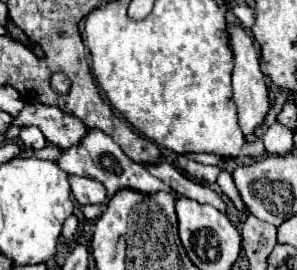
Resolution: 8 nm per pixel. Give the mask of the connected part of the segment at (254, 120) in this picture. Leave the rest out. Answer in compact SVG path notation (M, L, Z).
M227 23L225 29L229 37L229 47L233 53L233 101L239 111L239 125L249 141L255 137L255 129L263 121L265 113L269 111L269 95L267 95L267 85L265 85L265 75L261 73L259 67L259 53L255 47L255 41L251 35L245 33L245 29L239 23Z

